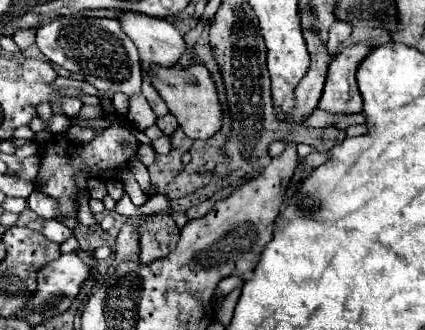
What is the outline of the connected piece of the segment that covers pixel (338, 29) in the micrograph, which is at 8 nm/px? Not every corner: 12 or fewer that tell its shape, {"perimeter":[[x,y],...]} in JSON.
{"perimeter":[[333,22],[329,28],[327,50],[335,54],[341,42],[349,38],[351,24]]}

